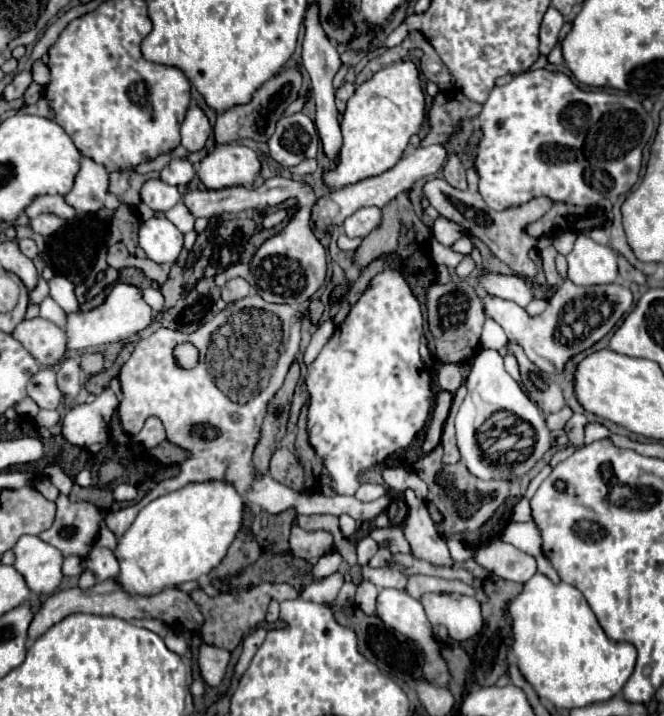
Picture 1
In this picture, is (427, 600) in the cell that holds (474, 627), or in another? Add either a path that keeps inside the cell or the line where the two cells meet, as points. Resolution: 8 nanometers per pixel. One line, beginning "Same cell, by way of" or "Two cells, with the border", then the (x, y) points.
Same cell, by way of (449, 610)

